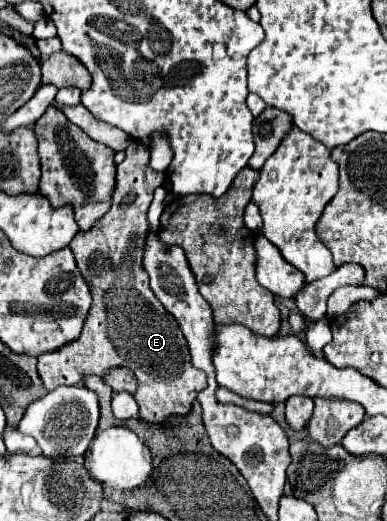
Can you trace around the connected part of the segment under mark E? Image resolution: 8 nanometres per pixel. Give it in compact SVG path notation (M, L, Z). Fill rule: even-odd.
M132 141L126 149L126 159L118 165L116 173L116 189L112 195L112 207L110 211L86 233L76 233L76 237L70 241L70 249L76 257L76 265L84 277L84 281L90 287L92 293L92 307L88 311L84 329L80 339L74 343L68 343L66 347L60 347L58 351L50 351L46 355L38 357L38 373L44 381L44 387L48 391L60 387L60 385L82 385L82 379L86 375L100 375L104 377L108 369L112 367L126 367L136 375L138 389L134 393L134 399L140 407L140 417L146 423L158 423L164 427L170 427L170 417L174 415L188 415L192 409L192 403L206 387L206 375L202 370L197 370L190 363L190 349L186 343L186 337L182 335L182 329L178 327L176 319L162 307L162 303L156 299L152 289L148 287L148 275L142 267L142 255L144 255L144 239L148 231L148 207L152 203L154 189L160 187L166 179L164 173L150 169L150 151L144 143Z

